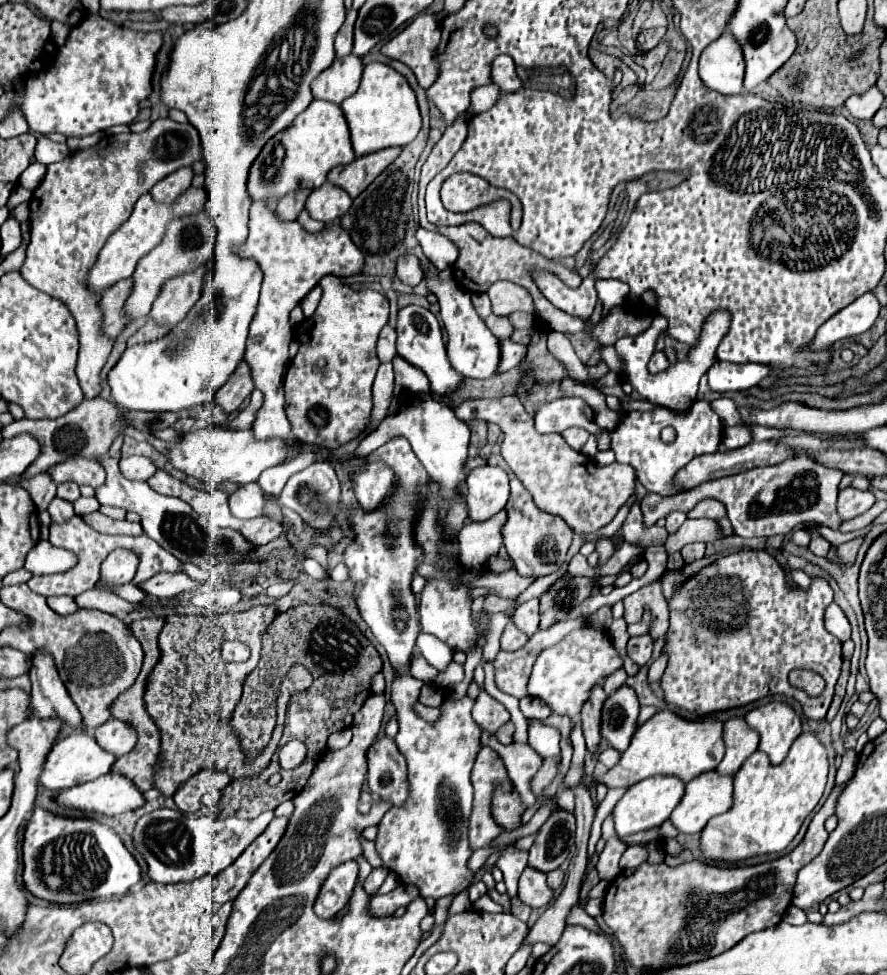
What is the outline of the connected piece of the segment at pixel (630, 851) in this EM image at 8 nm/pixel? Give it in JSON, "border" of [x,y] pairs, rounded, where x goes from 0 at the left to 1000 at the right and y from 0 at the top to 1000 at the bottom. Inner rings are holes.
{"border":[[[711,868],[700,878],[700,886],[705,886],[705,890],[716,890],[716,888],[725,886],[729,882],[729,878],[732,878],[729,868]]]}

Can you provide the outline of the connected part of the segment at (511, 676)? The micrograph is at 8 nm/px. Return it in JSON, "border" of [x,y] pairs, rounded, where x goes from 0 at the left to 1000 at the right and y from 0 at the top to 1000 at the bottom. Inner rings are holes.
{"border":[[[639,636],[639,638],[628,638],[626,642],[617,646],[608,646],[596,654],[596,658],[581,669],[563,669],[556,683],[558,683],[558,699],[560,706],[569,712],[576,712],[581,716],[592,716],[596,714],[594,710],[594,697],[599,691],[599,683],[603,675],[610,671],[610,667],[619,665],[621,661],[628,661],[635,652],[639,652],[646,644],[655,642],[660,636]]]}

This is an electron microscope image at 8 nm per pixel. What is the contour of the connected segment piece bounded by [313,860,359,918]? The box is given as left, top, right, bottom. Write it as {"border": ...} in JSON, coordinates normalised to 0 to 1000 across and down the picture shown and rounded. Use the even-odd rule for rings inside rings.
{"border":[[[391,882],[389,886],[382,886],[380,890],[375,890],[375,894],[371,894],[353,929],[360,942],[373,942],[391,927],[402,905],[402,894],[402,882]]]}

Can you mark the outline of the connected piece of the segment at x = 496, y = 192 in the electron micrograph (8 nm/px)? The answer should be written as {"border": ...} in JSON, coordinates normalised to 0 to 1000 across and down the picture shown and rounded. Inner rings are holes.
{"border":[[[515,176],[508,178],[497,193],[497,207],[506,217],[529,217],[533,213],[554,209],[558,205],[574,205],[576,207],[576,234],[583,236],[589,226],[589,210],[583,201],[567,193],[551,191],[545,183],[526,178],[526,176]]]}

